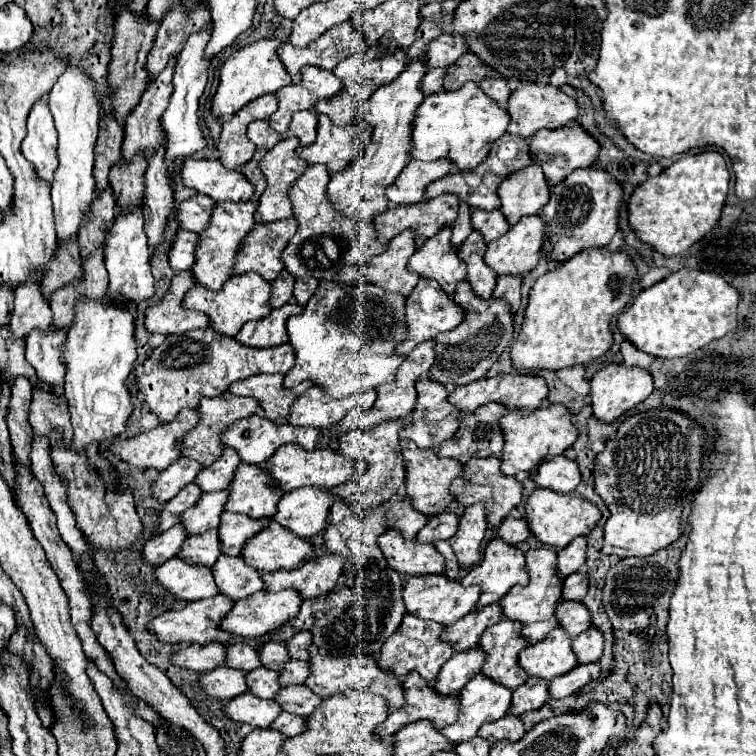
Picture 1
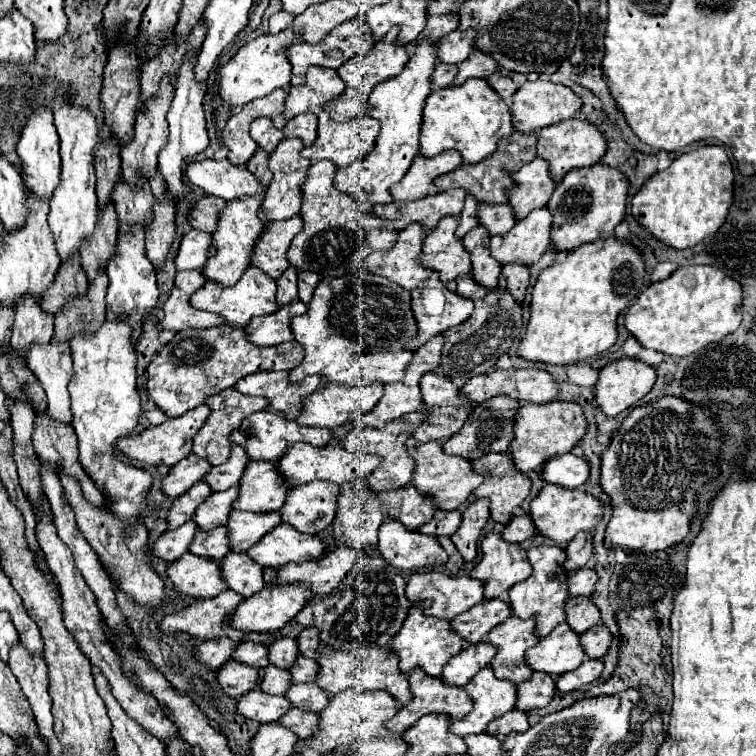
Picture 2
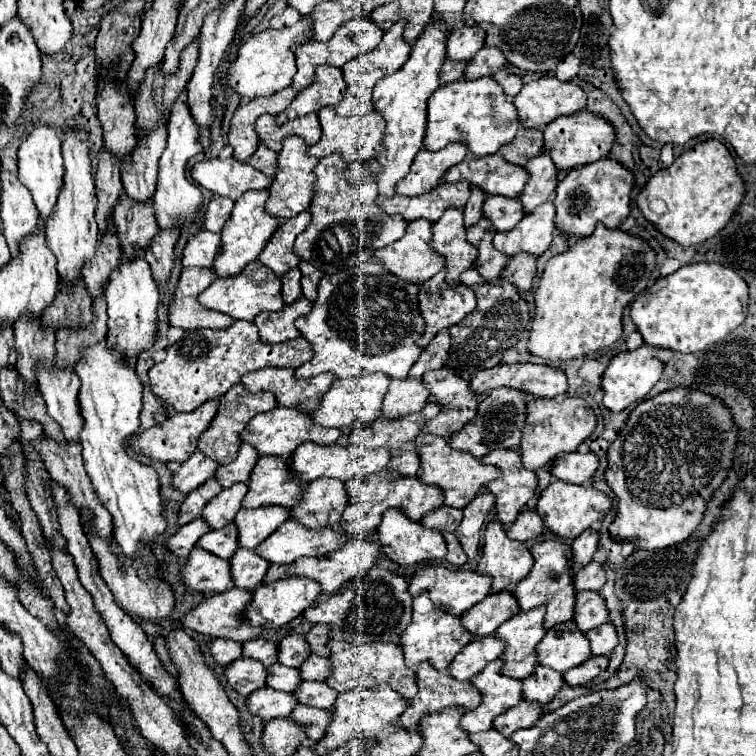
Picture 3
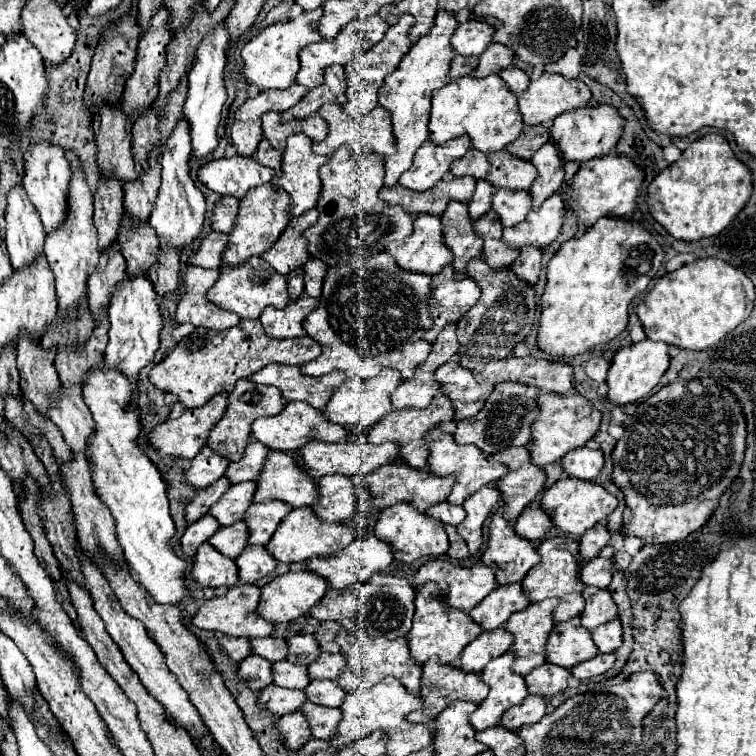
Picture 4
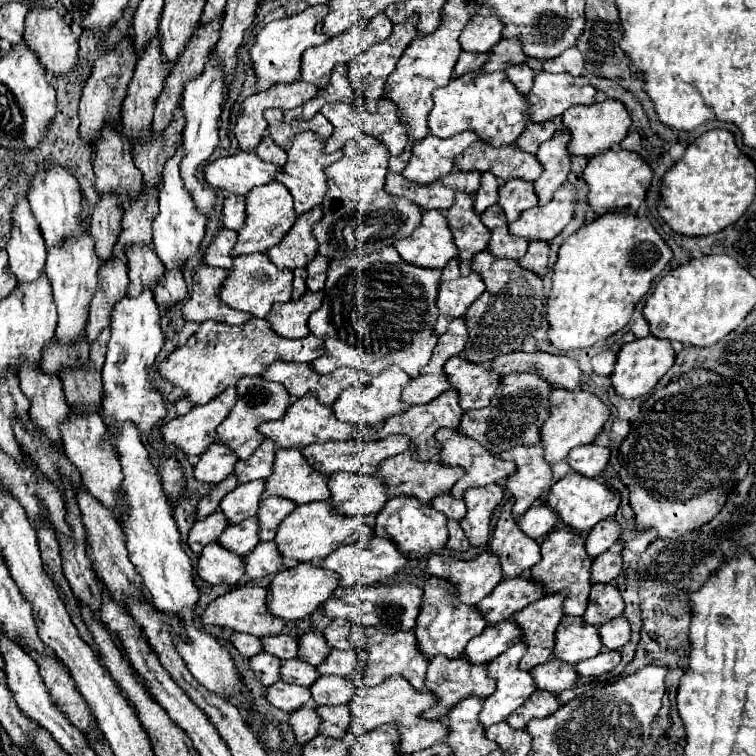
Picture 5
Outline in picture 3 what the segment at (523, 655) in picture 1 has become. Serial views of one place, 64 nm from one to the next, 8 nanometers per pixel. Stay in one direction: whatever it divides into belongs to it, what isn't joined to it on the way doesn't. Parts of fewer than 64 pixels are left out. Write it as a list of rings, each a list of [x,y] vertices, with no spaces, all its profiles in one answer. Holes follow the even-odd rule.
[[[564,622],[550,628],[536,650],[538,662],[558,672],[566,672],[592,656],[586,634],[580,632],[574,622]]]

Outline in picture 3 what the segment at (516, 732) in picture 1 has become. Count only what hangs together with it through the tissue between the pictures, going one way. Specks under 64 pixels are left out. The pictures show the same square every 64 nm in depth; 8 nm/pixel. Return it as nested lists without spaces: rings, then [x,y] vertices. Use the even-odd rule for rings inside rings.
[[[522,700],[516,708],[508,708],[508,712],[502,712],[500,716],[496,716],[494,728],[498,732],[502,732],[504,736],[510,736],[512,732],[516,732],[520,728],[530,728],[532,724],[536,724],[536,720],[540,720],[540,716],[542,716],[540,704]]]

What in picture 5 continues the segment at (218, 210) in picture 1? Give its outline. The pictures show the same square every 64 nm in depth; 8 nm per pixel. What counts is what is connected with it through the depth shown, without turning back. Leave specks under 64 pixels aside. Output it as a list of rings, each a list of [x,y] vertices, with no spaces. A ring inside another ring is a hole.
[[[270,182],[260,188],[254,188],[246,196],[246,226],[238,232],[238,244],[232,250],[232,256],[240,254],[254,254],[254,252],[266,252],[274,244],[278,244],[288,228],[296,222],[296,212],[294,212],[294,200],[292,194],[284,188],[280,182]]]

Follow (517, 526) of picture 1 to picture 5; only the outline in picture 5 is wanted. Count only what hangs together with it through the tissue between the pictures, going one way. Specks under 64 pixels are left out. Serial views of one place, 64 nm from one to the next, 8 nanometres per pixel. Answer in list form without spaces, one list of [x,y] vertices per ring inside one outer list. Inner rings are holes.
[[[546,504],[542,506],[532,506],[520,520],[520,530],[526,532],[530,538],[544,538],[558,522],[558,516],[556,516],[556,510],[554,508],[548,508]]]

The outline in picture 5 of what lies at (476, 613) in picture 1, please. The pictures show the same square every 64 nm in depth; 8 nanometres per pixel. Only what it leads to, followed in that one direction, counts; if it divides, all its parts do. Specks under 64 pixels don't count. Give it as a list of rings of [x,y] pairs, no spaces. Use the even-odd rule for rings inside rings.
[[[516,576],[512,580],[502,580],[478,606],[490,624],[512,618],[516,612],[544,596],[544,584],[532,580],[530,576]]]

